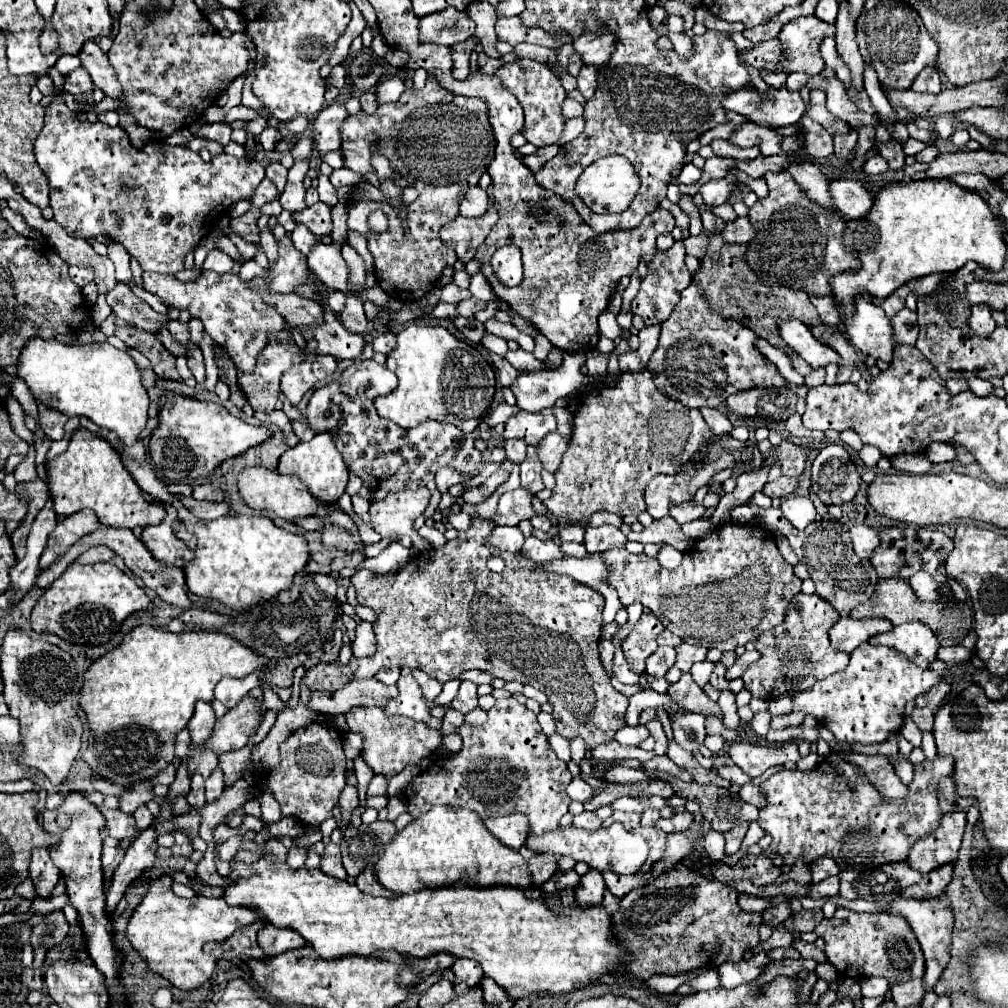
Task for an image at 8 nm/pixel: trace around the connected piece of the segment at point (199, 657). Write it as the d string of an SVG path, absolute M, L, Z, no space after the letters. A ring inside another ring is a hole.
M151 625L135 627L117 649L99 657L85 671L85 685L79 703L87 713L91 737L83 759L99 777L105 777L113 783L135 783L157 775L173 761L175 735L185 729L193 717L195 703L211 703L213 689L225 675L245 677L255 669L267 667L269 661L269 657L255 653L251 647L245 647L235 637L221 631L171 633Z

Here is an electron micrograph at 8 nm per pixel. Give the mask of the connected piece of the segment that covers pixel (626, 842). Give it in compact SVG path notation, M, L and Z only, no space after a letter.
M613 823L611 827L601 827L595 831L585 831L577 827L561 827L555 833L545 833L543 837L527 837L527 847L535 853L553 853L555 857L573 857L575 861L587 863L591 869L597 869L601 873L613 871L617 875L635 875L647 855L649 855L649 845L641 835L629 833L623 825Z

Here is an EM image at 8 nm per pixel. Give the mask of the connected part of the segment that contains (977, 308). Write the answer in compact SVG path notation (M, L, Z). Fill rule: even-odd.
M973 305L971 307L971 319L969 319L969 327L975 335L979 337L989 337L991 329L995 329L995 321L991 317L991 309L987 309L987 305Z

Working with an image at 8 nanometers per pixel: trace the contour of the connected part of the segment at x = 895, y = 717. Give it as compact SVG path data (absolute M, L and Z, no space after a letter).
M863 643L851 653L851 661L843 673L825 677L807 693L797 693L793 697L793 711L817 717L845 745L885 743L903 725L909 699L917 699L917 695L931 689L939 679L937 671L919 669L893 649Z

